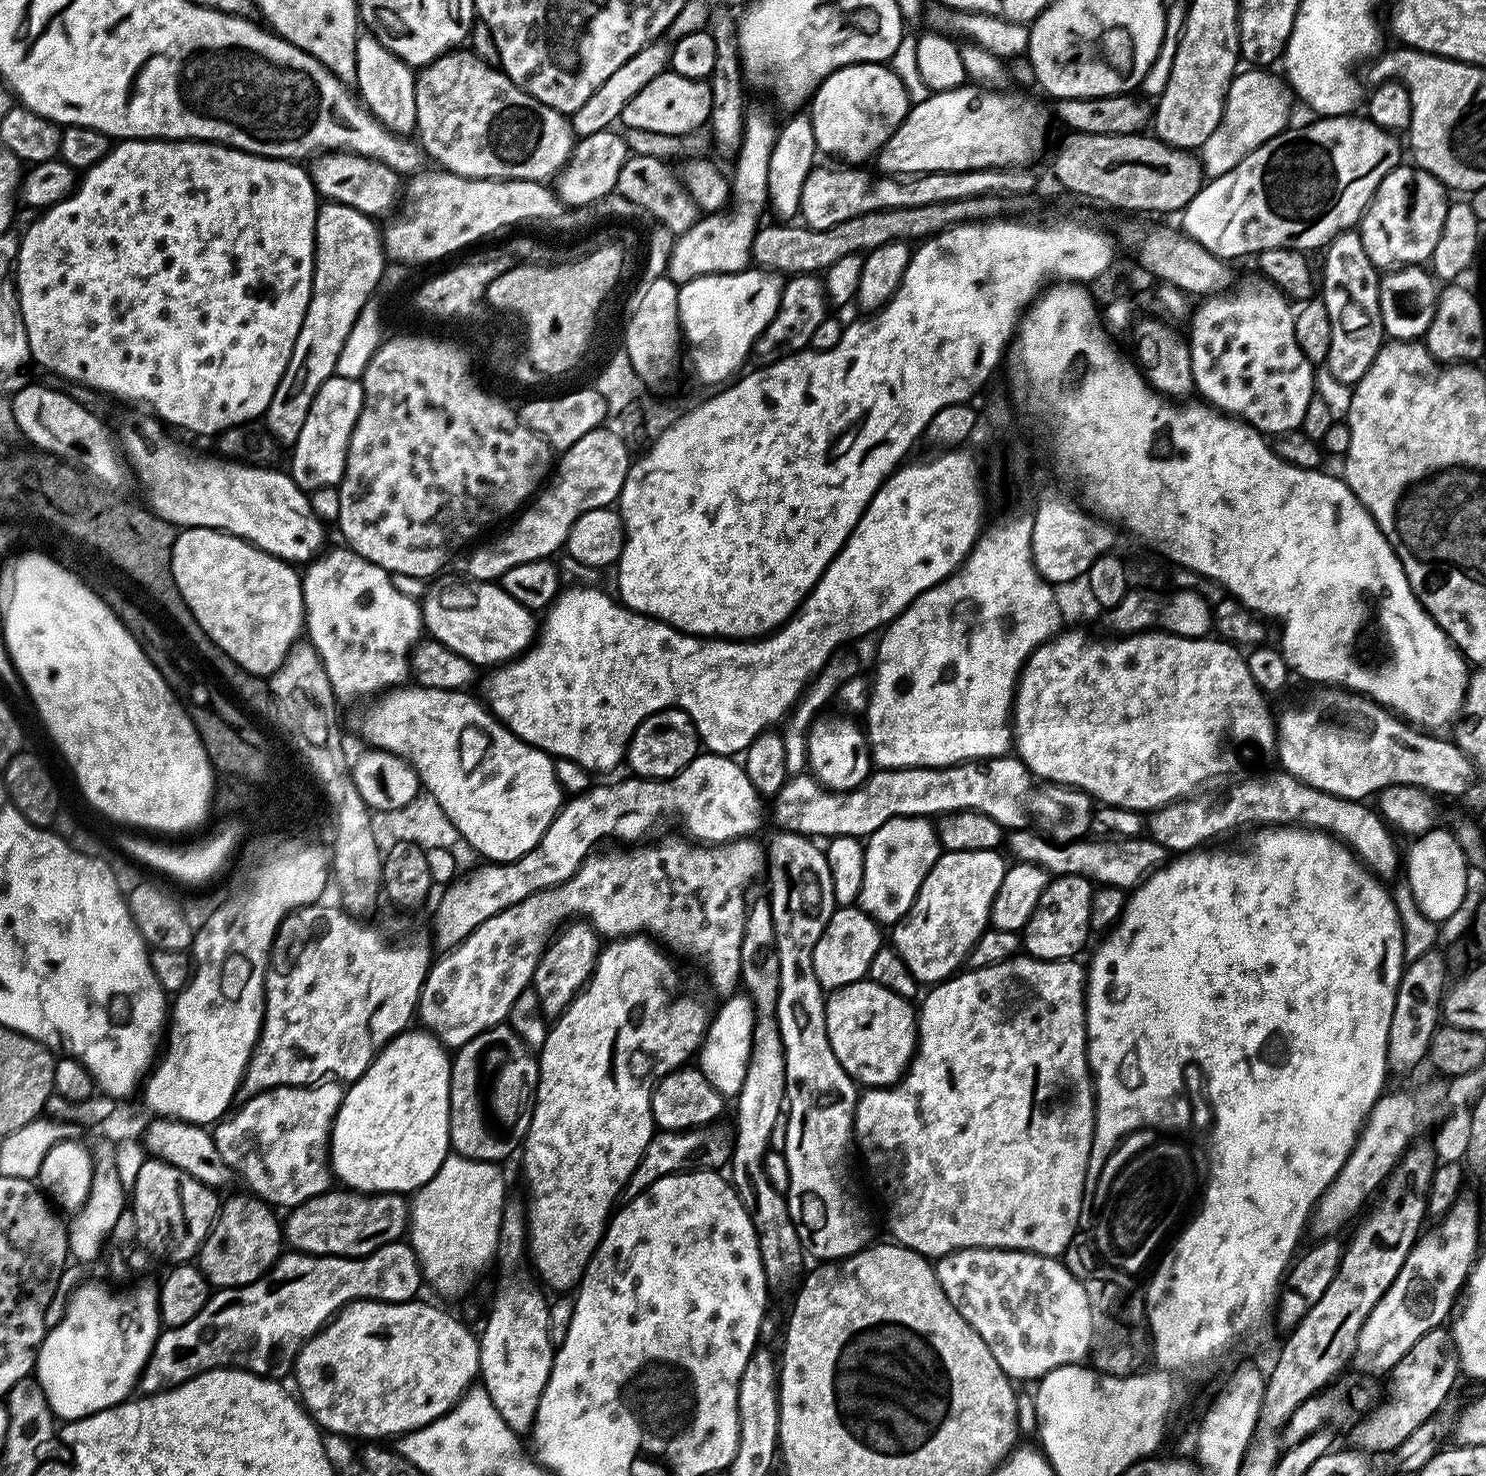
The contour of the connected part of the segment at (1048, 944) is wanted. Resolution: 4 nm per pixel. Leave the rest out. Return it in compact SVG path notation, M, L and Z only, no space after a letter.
M1058 876L1049 879L1048 886L1028 925L1022 929L1022 948L1029 957L1038 960L1070 960L1079 957L1088 944L1092 927L1093 881L1085 876Z

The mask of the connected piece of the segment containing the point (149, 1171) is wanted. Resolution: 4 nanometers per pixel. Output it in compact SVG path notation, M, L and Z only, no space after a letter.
M148 1158L130 1189L130 1211L138 1222L139 1247L157 1261L172 1260L173 1265L191 1261L199 1253L220 1212L222 1200L216 1196L219 1195L213 1189L178 1166Z

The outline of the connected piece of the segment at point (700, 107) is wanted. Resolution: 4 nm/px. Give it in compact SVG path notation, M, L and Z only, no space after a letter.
M665 70L654 78L654 82L642 86L626 110L622 110L619 123L627 128L652 130L659 134L682 136L689 132L699 132L712 119L712 86L708 80L691 80L682 78L682 74Z

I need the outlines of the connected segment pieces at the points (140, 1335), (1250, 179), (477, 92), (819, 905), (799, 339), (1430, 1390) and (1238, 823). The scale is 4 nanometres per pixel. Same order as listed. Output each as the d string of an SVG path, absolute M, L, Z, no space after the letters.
M103 1283L84 1284L73 1294L64 1318L45 1332L36 1355L34 1378L60 1422L81 1420L129 1399L162 1331L156 1284L140 1284L129 1296L119 1296L111 1283Z
M1349 114L1347 116L1325 116L1314 121L1305 129L1297 129L1295 126L1280 132L1276 137L1270 138L1264 145L1258 146L1256 150L1250 153L1229 173L1223 174L1217 180L1208 180L1204 187L1201 188L1193 200L1185 206L1182 213L1184 225L1182 231L1185 236L1189 236L1198 246L1202 246L1210 254L1219 256L1225 262L1233 262L1239 256L1248 256L1262 252L1272 252L1275 248L1289 248L1290 250L1312 254L1312 251L1323 249L1331 242L1340 232L1346 232L1355 229L1360 220L1364 217L1364 211L1368 209L1368 204L1372 201L1372 195L1376 193L1376 188L1401 163L1400 144L1395 135L1387 132L1385 128L1377 126L1373 120L1369 120L1360 114Z
M471 50L446 52L434 62L425 64L423 68L419 69L416 78L416 109L418 110L418 118L416 119L415 135L418 137L418 143L425 157L429 161L437 160L440 163L437 165L445 172L453 172L459 176L478 178L479 180L538 180L548 182L572 157L574 137L569 117L565 113L538 102L538 98L534 98L526 90L519 88L499 67L487 64Z
M776 830L769 840L766 840L766 878L772 882L772 894L770 893L770 901L773 914L773 928L776 935L776 950L778 962L780 963L780 990L777 998L776 1018L780 1027L781 1040L785 1052L785 1074L788 1078L787 1101L786 1101L786 1124L788 1129L784 1132L784 1146L782 1153L785 1156L786 1166L789 1167L789 1186L786 1193L789 1206L789 1214L796 1224L797 1232L800 1235L801 1242L809 1253L812 1252L817 1256L817 1261L831 1262L834 1260L844 1260L847 1256L852 1256L856 1252L862 1252L865 1248L873 1243L872 1228L868 1225L868 1212L860 1205L858 1197L852 1193L852 1184L848 1181L848 1151L854 1148L854 1129L856 1126L856 1103L858 1101L857 1081L838 1062L838 1058L834 1054L834 1050L830 1046L830 1038L826 1030L826 989L818 982L818 974L814 972L814 948L818 946L818 938L822 938L822 934L826 930L826 926L830 922L832 915L836 913L838 907L834 898L834 882L830 878L830 866L828 865L828 854L823 847L820 848L815 839L803 836L797 832L785 832Z
M796 274L785 283L776 316L756 340L754 360L757 365L773 364L795 352L803 352L811 345L814 329L829 315L830 303L825 295L825 281L816 274Z
M1441 1326L1422 1334L1422 1338L1418 1338L1418 1342L1414 1342L1414 1346L1410 1346L1410 1350L1392 1368L1392 1389L1388 1392L1388 1401L1369 1420L1353 1428L1351 1447L1365 1454L1395 1453L1396 1448L1402 1446L1418 1426L1422 1426L1422 1422L1449 1403L1448 1395L1456 1384L1456 1376L1460 1375L1460 1359L1451 1331Z
M1281 771L1279 775L1280 781L1277 784L1274 777L1264 776L1261 780L1244 780L1241 784L1234 785L1229 792L1222 793L1221 796L1200 796L1201 794L1196 794L1191 798L1181 798L1172 804L1157 808L1147 817L1147 835L1154 842L1161 844L1169 854L1187 854L1207 849L1211 845L1208 844L1211 840L1224 840L1227 836L1232 836L1235 832L1250 827L1251 824L1256 824L1255 826L1303 826L1314 828L1317 832L1327 832L1329 836L1341 840L1359 856L1361 862L1375 876L1379 876L1385 882L1391 881L1391 876L1399 868L1401 871L1402 852L1396 849L1395 838L1397 839L1397 837L1375 807L1367 808L1369 806L1367 803L1358 800L1347 800L1317 788L1304 791L1305 793L1296 792L1297 785L1293 783L1292 775L1285 771Z

